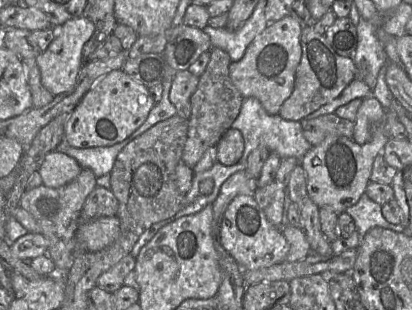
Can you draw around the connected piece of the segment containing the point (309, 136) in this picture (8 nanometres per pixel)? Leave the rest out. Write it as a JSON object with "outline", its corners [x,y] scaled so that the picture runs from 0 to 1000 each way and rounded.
{"outline":[[[813,365],[728,390],[740,448],[767,471],[799,439],[833,439],[857,448],[859,394],[825,381]]]}

